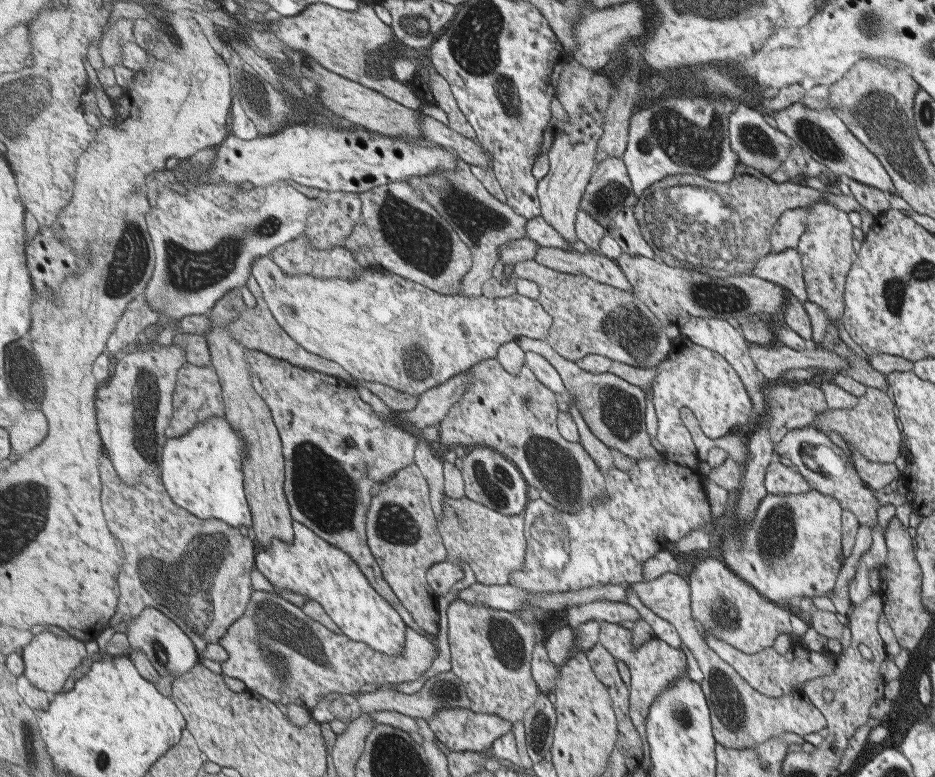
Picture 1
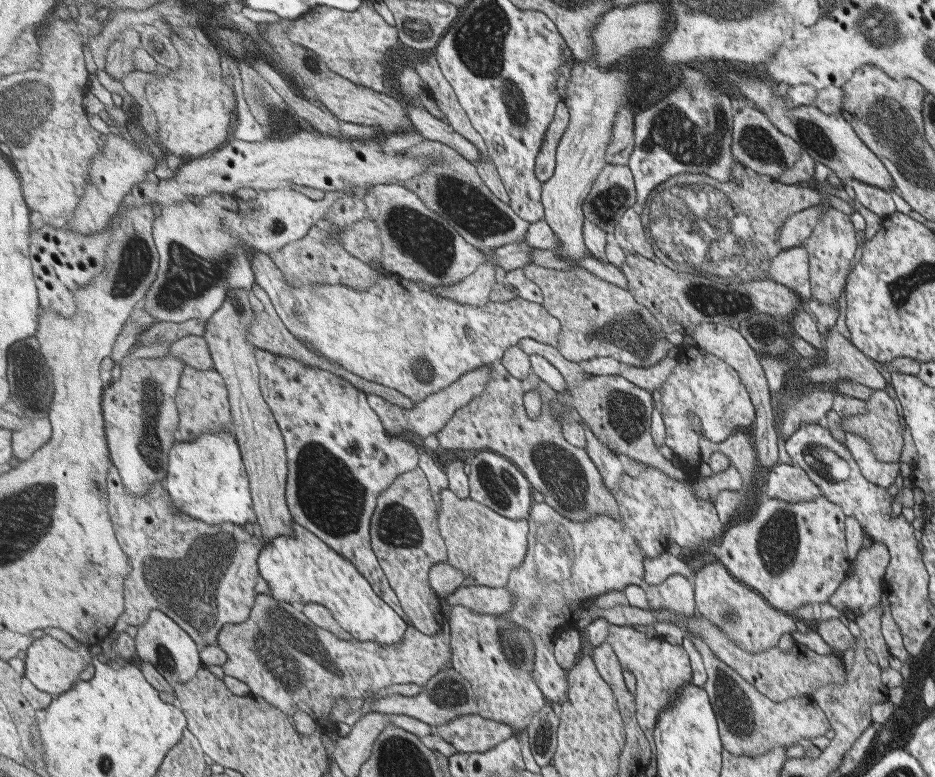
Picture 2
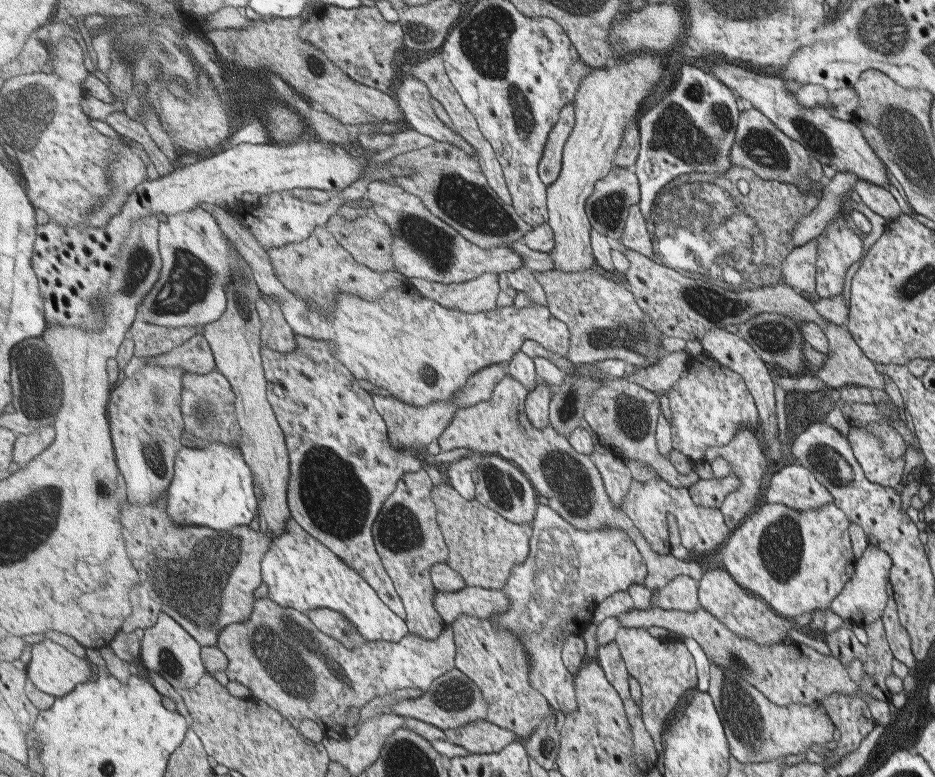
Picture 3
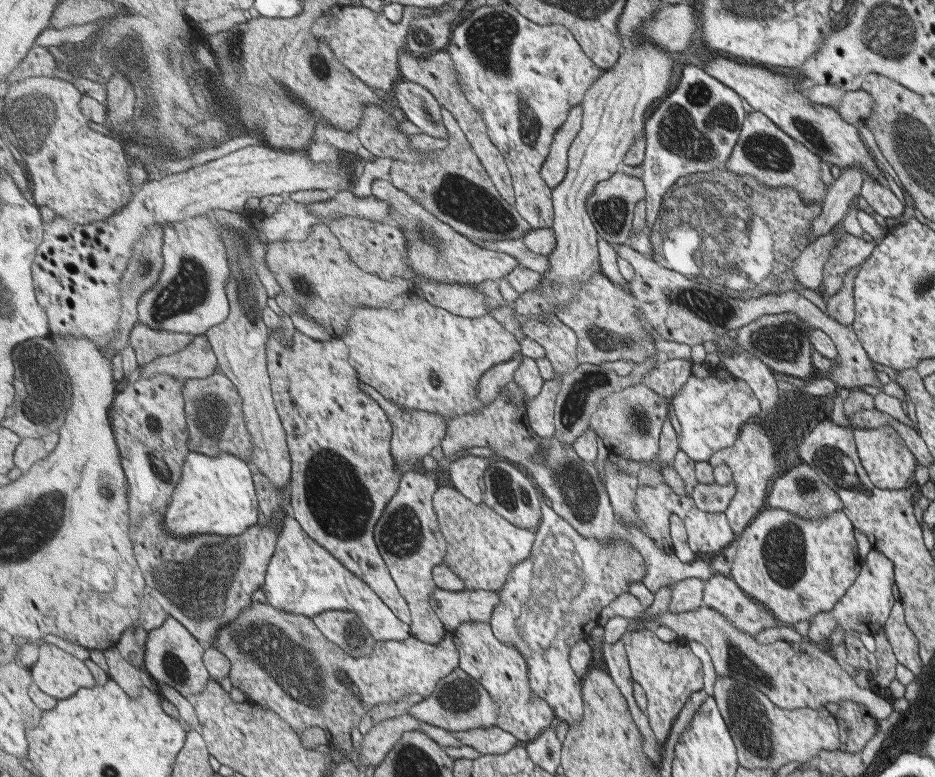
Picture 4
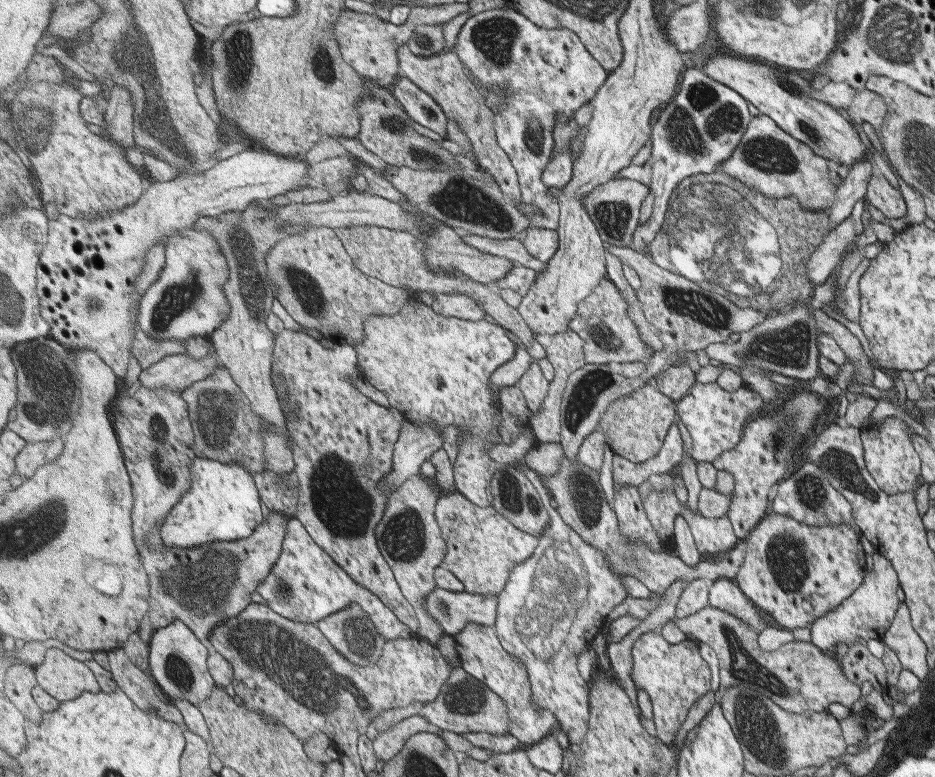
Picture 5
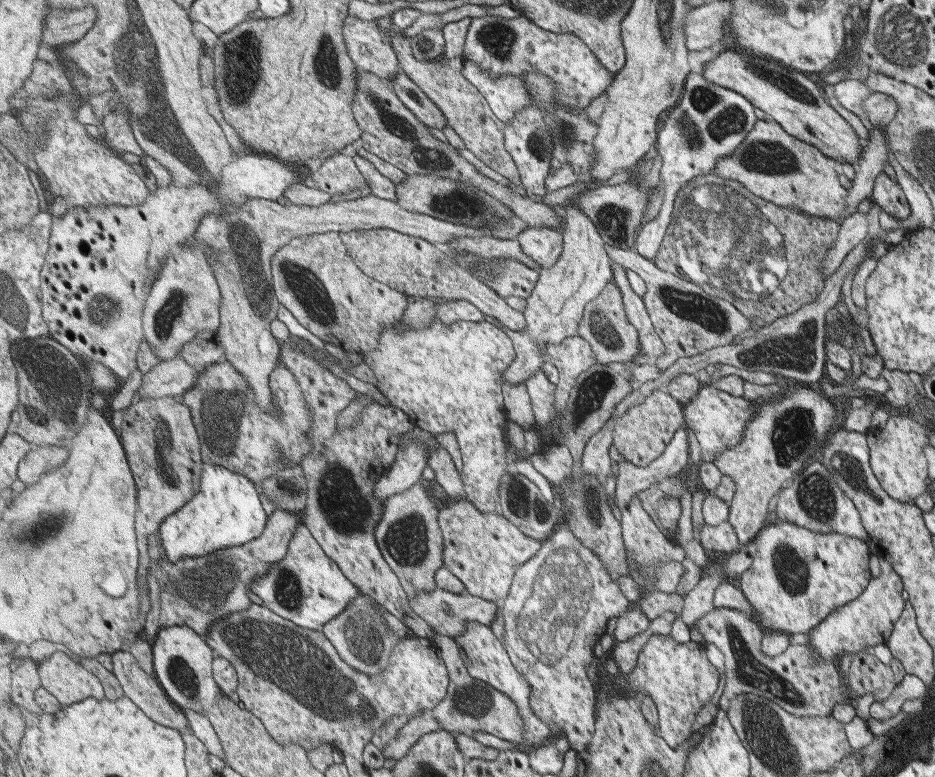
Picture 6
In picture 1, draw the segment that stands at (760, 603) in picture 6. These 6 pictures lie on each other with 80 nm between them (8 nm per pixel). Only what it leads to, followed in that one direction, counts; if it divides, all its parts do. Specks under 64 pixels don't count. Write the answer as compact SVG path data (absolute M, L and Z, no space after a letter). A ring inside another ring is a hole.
M813 489L801 494L766 493L747 525L721 530L721 560L739 579L781 607L792 608L802 596L828 595L844 558L842 511L834 498Z

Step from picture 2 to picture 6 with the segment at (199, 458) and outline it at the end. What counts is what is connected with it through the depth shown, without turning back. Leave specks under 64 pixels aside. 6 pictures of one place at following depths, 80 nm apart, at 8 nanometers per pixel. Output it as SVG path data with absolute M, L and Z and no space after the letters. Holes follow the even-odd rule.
M204 462L200 486L193 500L160 523L158 541L172 563L180 563L185 557L207 557L221 549L251 543L259 539L270 520L261 504L259 487L243 473Z

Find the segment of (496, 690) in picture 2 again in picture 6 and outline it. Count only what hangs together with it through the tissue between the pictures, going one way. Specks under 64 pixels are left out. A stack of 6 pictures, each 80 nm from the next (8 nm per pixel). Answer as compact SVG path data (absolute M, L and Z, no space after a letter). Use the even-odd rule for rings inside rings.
M471 623L463 633L454 637L454 639L462 648L464 661L470 676L493 686L493 688L511 697L518 704L523 720L526 721L525 740L527 743L540 745L549 734L553 733L550 730L550 726L533 712L530 703L531 686L527 679L525 679L525 676L517 670L508 650L503 642L497 638L492 627L480 623Z

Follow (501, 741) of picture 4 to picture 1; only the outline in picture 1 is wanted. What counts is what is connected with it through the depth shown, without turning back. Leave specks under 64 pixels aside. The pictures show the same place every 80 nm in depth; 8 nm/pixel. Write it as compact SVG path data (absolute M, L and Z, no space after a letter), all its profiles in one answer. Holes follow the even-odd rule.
M442 708L434 718L428 721L436 733L438 740L443 743L450 752L473 751L482 753L488 751L498 738L509 734L514 724L496 714L481 714L473 712L470 708Z

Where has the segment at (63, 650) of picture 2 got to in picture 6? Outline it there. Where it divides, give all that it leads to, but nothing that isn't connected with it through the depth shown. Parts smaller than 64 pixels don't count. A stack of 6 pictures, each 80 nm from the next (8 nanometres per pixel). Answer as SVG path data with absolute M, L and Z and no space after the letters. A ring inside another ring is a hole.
M56 651L40 662L41 684L64 706L75 704L90 696L103 700L106 692L100 679L80 662L71 660L65 652Z

